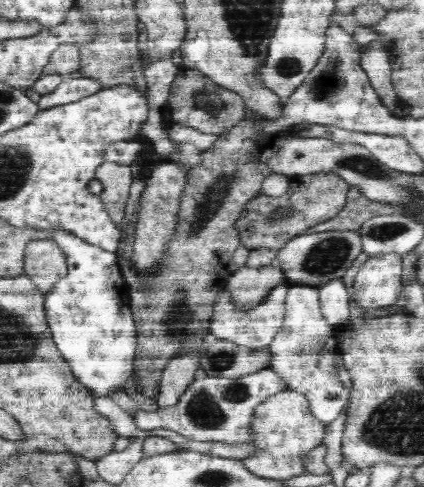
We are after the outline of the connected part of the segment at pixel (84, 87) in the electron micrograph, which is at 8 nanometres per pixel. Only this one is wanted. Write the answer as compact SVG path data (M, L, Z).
M83 76L80 78L68 78L58 84L57 88L53 88L51 92L45 92L40 96L38 101L40 110L77 102L77 100L84 99L86 96L91 96L99 89L97 83L89 78Z

